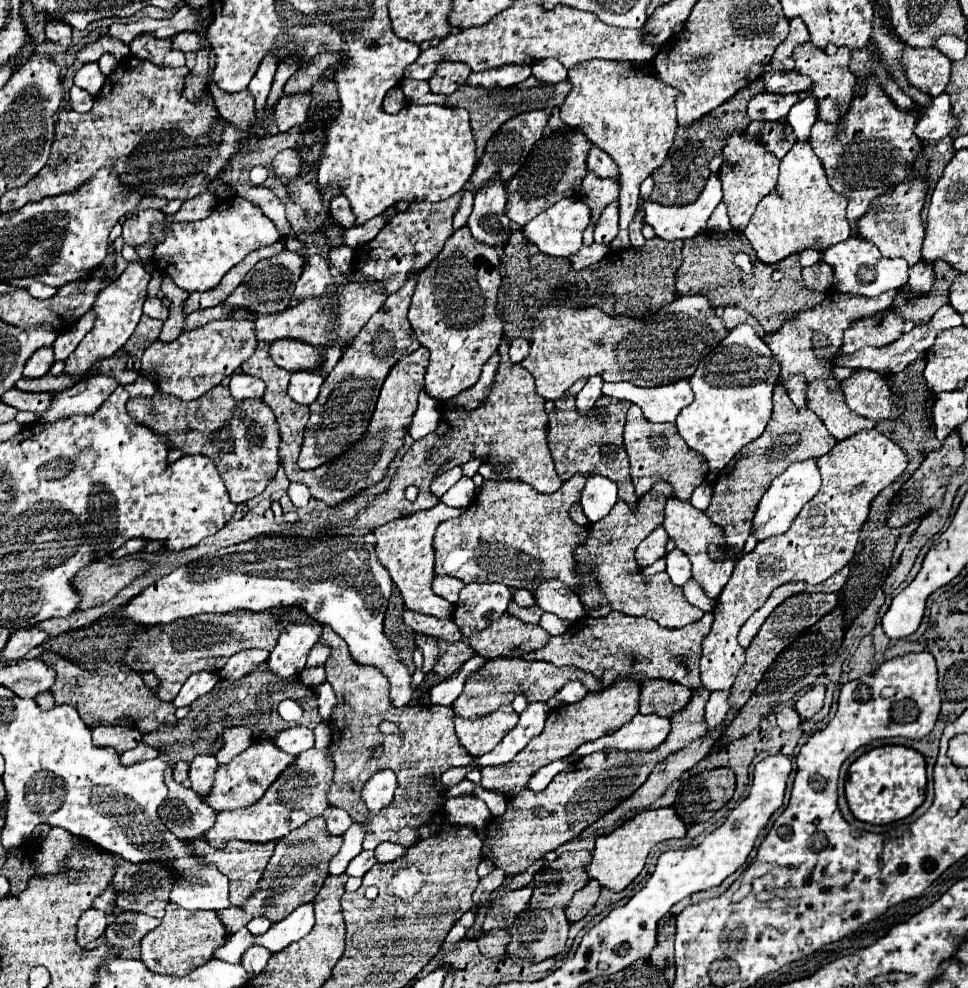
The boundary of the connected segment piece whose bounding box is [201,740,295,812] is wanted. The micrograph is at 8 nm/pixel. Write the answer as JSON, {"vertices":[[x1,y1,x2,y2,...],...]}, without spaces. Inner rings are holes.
{"vertices":[[271,740,255,742,245,752,241,752,239,756,235,756,229,764,221,764,217,768,213,788,205,796,201,796,201,798,209,806,213,806,215,812,251,806,255,800,263,798,263,794,267,792,267,788,271,786,271,782,275,782,275,778,279,778,279,774,287,766,291,766,293,762,295,762,295,756,289,756,289,754,281,752]]}

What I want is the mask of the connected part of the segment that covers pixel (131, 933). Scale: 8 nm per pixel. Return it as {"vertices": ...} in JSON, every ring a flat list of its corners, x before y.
{"vertices":[[119,912,115,920,105,930,105,940,117,950,131,948,141,942,141,938,159,926,161,920,153,916,145,916,139,912]]}

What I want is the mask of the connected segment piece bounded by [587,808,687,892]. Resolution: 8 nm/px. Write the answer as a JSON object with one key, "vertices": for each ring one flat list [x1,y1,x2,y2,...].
{"vertices":[[673,808,645,810,637,816,633,816,631,820,627,820,625,824,621,824,619,828,615,828,611,834,597,836,593,860,587,866,587,874,589,874,589,878,597,880,601,886,605,886,613,892,621,892,639,876,639,872,645,866,649,850,657,842,663,842,669,838,685,838,685,832,687,832,685,824,681,822,681,818,675,814]]}

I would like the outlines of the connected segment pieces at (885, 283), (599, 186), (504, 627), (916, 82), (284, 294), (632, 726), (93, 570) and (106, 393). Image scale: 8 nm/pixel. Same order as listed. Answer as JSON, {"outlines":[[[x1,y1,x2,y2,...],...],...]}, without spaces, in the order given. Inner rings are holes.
{"outlines":[[[851,236,845,242,829,246,823,252,823,262,827,262,835,272,835,288,845,294,861,294,861,296,879,296,887,290,899,290,907,282,909,264,905,258,883,258,879,248,867,242,865,238]],[[587,174,581,186,581,200,591,208,591,222,583,234,583,244,593,244,593,228,607,204,619,198,619,182,611,182,611,178,599,178,595,174]],[[503,614,491,626,469,638,473,650,485,660,491,658,519,658,527,652,539,650,549,642,549,634,541,626,525,624,515,616]],[[903,44,903,70,907,74,907,82,925,94,939,96,945,92,949,68,949,58,937,48,911,48]],[[283,250,277,256,259,260,259,264,253,266,253,270,247,274,245,282,241,282,235,292,225,300,227,310,239,310,239,308,247,308,251,314,275,314,275,312,283,312,289,302,291,302,291,294,295,290,295,282,299,278,299,274,303,272,303,256,297,252,289,252]],[[637,714,629,724,621,726,615,734,597,738,595,742,587,742,575,754,587,756,597,750,615,748,615,750,653,750,657,748,669,734,671,724,669,718,659,714]],[[125,560,117,566,105,562,91,562,85,570,79,570,75,578,71,578,71,588,81,598,77,610,101,606,147,570,149,564,143,560]],[[105,374,89,376,89,380,85,378,73,388,59,392,51,402,49,410,39,420,49,424,73,414,91,414,113,394,117,386,119,382,111,376,105,376]]]}

